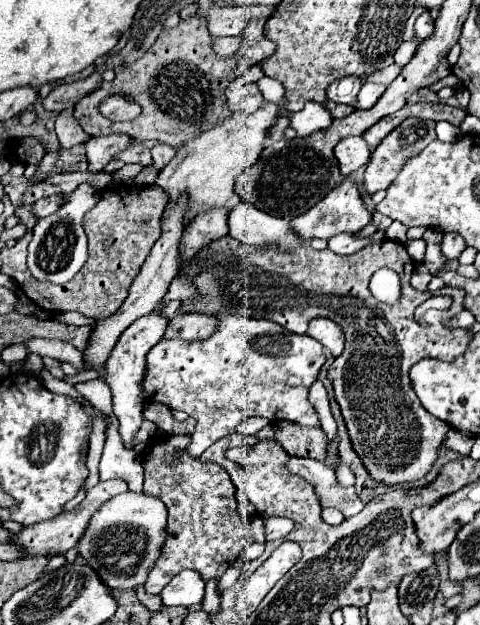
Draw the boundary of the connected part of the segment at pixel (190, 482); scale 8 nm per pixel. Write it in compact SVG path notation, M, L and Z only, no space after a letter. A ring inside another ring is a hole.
M154 434L142 452L144 492L160 498L166 504L170 534L162 556L144 584L148 594L158 594L182 568L200 572L204 582L218 582L228 566L238 560L240 552L254 542L250 522L238 512L238 502L234 496L236 488L228 472L218 464L188 456L184 450L190 442L188 435ZM176 452L182 454L178 456Z

